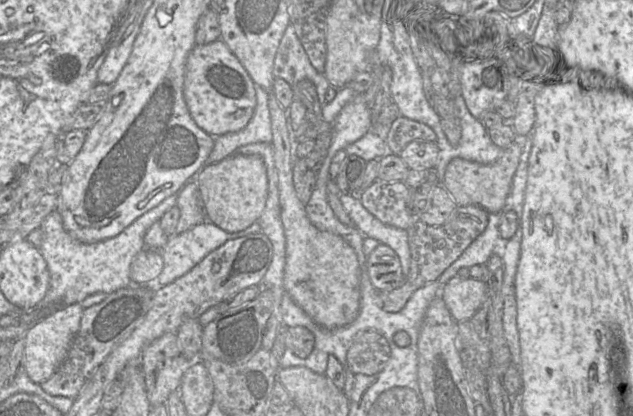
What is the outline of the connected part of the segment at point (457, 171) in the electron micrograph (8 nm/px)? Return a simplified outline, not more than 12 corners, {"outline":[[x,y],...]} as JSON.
{"outline":[[522,152],[490,164],[454,158],[441,184],[457,206],[501,213]]}

